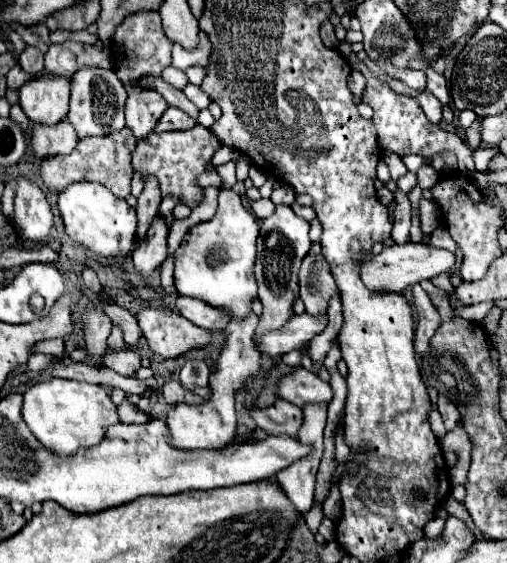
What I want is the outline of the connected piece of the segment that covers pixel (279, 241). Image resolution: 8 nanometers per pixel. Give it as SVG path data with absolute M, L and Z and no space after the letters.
M276 205L276 211L266 217L260 225L258 235L258 253L256 253L256 283L258 283L258 299L262 301L262 315L256 327L254 337L262 337L268 331L280 329L292 315L292 303L298 297L298 269L306 253L310 251L310 223L292 213L288 205Z

